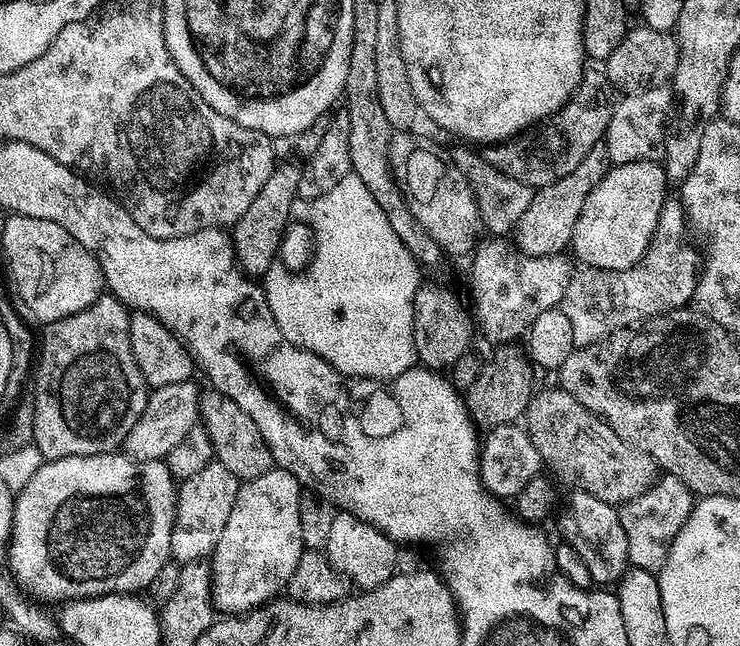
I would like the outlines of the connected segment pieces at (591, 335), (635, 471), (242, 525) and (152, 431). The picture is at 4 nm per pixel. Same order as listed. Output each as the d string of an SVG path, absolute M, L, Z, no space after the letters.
M665 199L660 223L652 234L646 254L626 270L602 270L585 267L568 281L558 307L566 314L574 330L576 347L590 346L619 328L631 328L652 316L679 309L692 293L694 272L680 264L680 239L686 236L684 207L679 199Z
M559 386L541 392L539 389L533 395L522 424L538 450L543 467L560 484L569 484L569 489L589 492L596 499L619 506L630 502L630 498L638 498L638 494L646 494L658 479L658 465L650 454L618 438L601 416L586 410L578 398L566 394Z
M272 467L266 474L253 480L245 480L234 498L234 510L230 510L230 519L218 538L210 557L210 575L212 577L212 606L220 614L247 614L279 597L298 566L305 546L302 542L302 526L298 522L298 506L302 495L302 485L285 468Z
M192 380L174 382L174 386L162 386L151 389L148 401L128 436L124 439L122 448L133 460L164 460L190 434L190 430L198 427L200 419L201 389L195 388Z

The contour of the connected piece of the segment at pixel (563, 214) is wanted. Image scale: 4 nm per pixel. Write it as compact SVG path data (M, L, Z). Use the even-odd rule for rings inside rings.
M597 146L594 150L590 150L590 154L586 154L586 158L582 158L582 162L578 166L574 166L574 170L570 170L570 174L566 174L566 178L558 178L553 184L535 189L530 206L526 206L522 218L518 218L518 226L514 233L516 247L527 256L561 255L571 245L574 222L578 222L578 214L582 214L582 206L586 206L586 198L590 194L590 190L594 190L594 186L598 186L598 182L609 167L610 161L603 147Z

